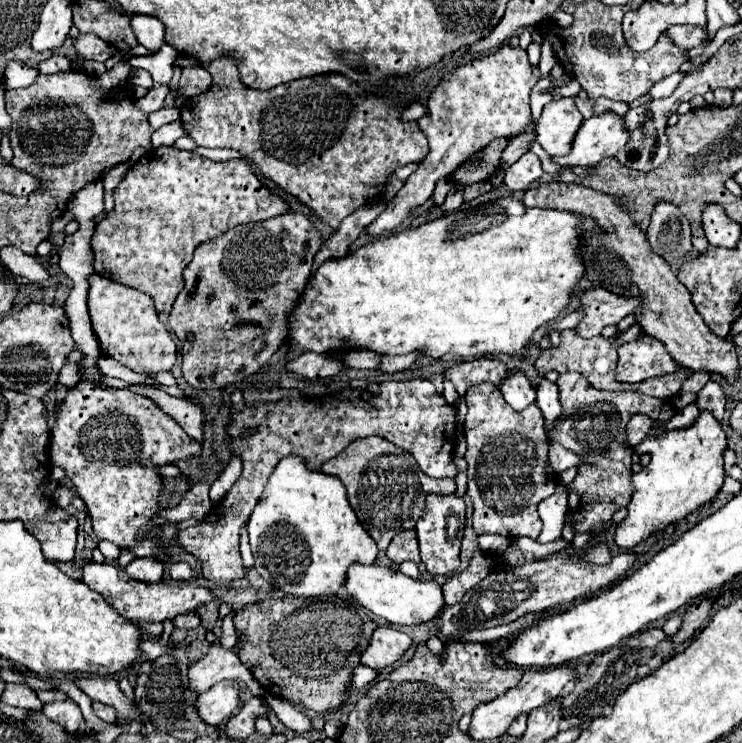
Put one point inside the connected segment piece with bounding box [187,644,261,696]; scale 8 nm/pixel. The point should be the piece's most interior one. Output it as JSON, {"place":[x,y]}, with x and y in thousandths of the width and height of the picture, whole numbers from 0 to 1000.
{"place":[294,895]}

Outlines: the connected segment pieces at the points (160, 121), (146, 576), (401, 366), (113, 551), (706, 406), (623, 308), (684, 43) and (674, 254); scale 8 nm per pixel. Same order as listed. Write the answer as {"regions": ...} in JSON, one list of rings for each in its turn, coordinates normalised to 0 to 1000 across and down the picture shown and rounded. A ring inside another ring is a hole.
{"regions":[[[[217,145],[212,151],[204,151],[201,153],[201,167],[212,175],[222,167],[230,167],[230,164],[239,164],[241,162],[241,148],[239,145]]],[[[182,751],[177,759],[171,759],[168,770],[182,781],[212,786],[217,783],[217,775],[220,775],[220,759],[206,751]]],[[[527,479],[527,482],[513,482],[511,487],[511,501],[538,501],[551,495],[559,487],[559,479]]],[[[133,729],[133,740],[144,754],[158,754],[158,748],[163,743],[155,729]]],[[[956,511],[950,517],[950,522],[942,528],[942,538],[939,538],[939,549],[942,552],[956,552],[966,565],[974,565],[977,557],[977,530],[972,525],[972,520],[961,511]]],[[[794,388],[778,393],[783,404],[786,428],[775,439],[775,447],[783,455],[807,452],[807,447],[821,436],[834,436],[837,428],[850,423],[850,415],[861,409],[861,401],[840,401],[826,393],[815,393],[813,388]]],[[[904,35],[896,46],[904,48],[904,54],[910,54],[910,59],[920,67],[931,67],[956,54],[950,35]]],[[[888,269],[883,275],[872,320],[880,339],[891,342],[899,353],[920,353],[934,334],[926,293],[920,293],[915,280],[899,269]]]]}

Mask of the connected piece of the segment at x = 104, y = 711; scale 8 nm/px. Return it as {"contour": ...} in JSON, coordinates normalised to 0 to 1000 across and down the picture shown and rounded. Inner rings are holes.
{"contour":[[[125,945],[125,958],[139,969],[139,972],[147,972],[147,974],[152,974],[158,966],[155,966],[155,956],[152,953],[144,953],[144,950],[139,950],[139,948],[128,948]]]}

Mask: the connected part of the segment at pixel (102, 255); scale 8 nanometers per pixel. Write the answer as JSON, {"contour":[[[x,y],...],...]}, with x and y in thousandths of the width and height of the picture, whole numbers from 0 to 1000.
{"contour":[[[236,197],[195,205],[152,256],[152,266],[155,280],[128,304],[123,320],[128,366],[204,398],[212,420],[225,423],[248,386],[247,363],[265,331],[322,301],[352,299],[389,283],[389,275],[341,234],[333,215],[287,218]]]}

